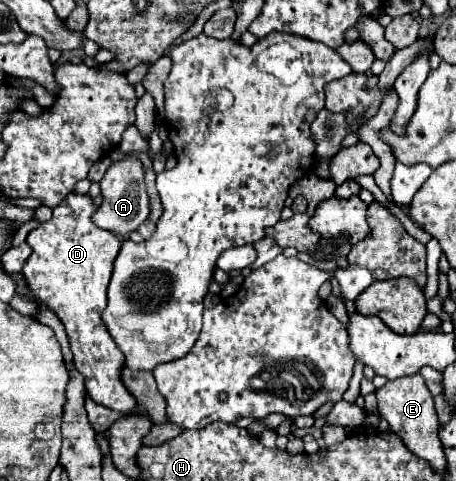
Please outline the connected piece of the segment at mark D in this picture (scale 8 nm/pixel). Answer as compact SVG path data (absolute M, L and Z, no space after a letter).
M71 193L63 205L65 207L59 205L53 209L51 221L41 223L27 235L27 245L33 253L21 273L31 295L43 301L61 319L73 351L73 365L85 377L89 397L103 407L131 411L137 401L119 379L125 359L101 321L101 311L107 305L107 285L113 261L125 239L91 221L93 213L99 209L91 195Z

